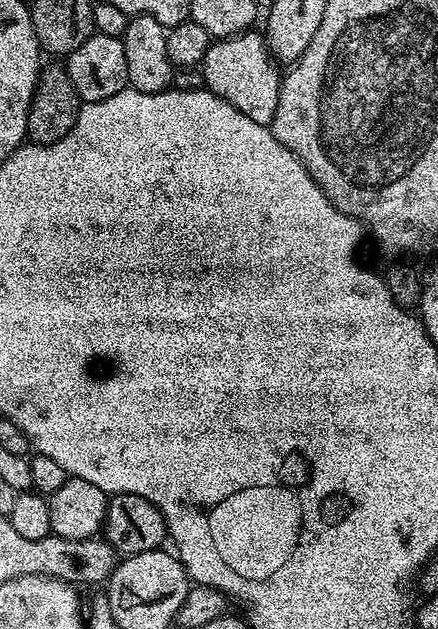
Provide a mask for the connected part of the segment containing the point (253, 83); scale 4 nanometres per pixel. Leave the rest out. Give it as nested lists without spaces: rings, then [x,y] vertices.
[[[255,33],[234,34],[231,38],[212,41],[209,52],[205,52],[205,60],[201,67],[203,85],[221,100],[233,104],[237,112],[249,116],[249,120],[257,120],[257,124],[262,126],[270,126],[277,112],[281,70],[278,70],[280,67],[269,53],[266,37],[262,33]]]

